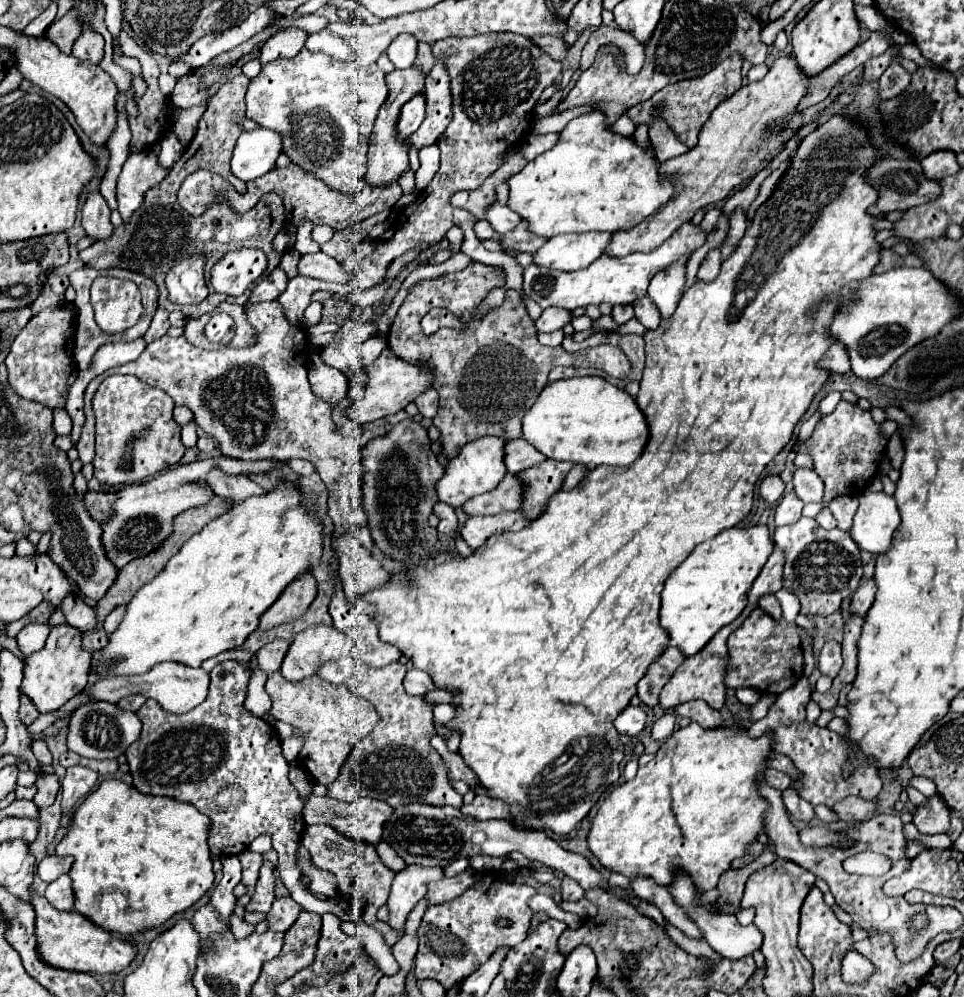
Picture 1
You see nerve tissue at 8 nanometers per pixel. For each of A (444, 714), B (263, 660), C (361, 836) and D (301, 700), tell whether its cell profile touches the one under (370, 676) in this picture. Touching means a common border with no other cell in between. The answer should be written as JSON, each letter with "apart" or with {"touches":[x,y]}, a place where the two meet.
{"A":{"touches":[433,715]},"B":"apart","C":{"touches":[359,798]},"D":{"touches":[365,735]}}

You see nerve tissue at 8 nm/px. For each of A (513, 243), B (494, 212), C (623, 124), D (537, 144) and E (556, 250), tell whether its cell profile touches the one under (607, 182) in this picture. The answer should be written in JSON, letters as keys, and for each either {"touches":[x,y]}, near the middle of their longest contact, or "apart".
{"A":{"touches":[532,231]},"B":{"touches":[514,211]},"C":{"touches":[619,134]},"D":{"touches":[544,151]},"E":{"touches":[580,232]}}

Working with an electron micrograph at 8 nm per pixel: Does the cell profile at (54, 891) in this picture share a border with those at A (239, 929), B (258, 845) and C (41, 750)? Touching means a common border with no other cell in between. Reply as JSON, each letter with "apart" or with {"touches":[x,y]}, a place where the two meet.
{"A":"apart","B":"apart","C":"apart"}

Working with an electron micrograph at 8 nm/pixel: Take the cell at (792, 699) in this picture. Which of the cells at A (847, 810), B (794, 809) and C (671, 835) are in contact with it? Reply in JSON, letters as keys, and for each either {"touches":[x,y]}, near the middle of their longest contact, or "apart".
{"A":{"touches":[851,795]},"B":{"touches":[805,799]},"C":{"touches":[760,736]}}

